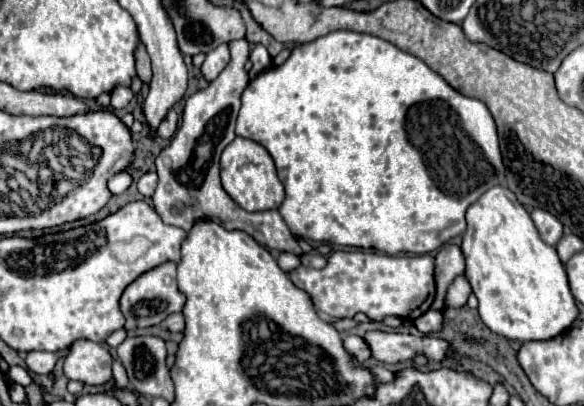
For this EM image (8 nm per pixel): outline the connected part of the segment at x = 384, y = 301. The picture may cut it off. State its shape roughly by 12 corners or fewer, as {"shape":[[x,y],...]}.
{"shape":[[337,250],[291,282],[329,318],[415,320],[435,258]]}

